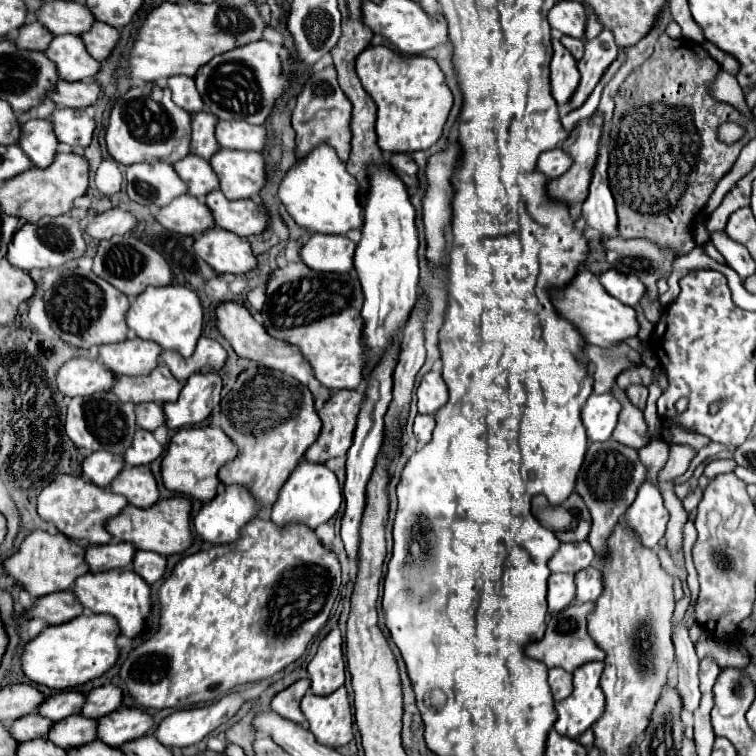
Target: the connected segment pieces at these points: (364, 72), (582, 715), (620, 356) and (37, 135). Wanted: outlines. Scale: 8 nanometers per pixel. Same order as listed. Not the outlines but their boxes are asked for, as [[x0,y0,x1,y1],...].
[[357,46,453,152],[553,662,605,738],[583,342,641,394],[21,120,57,168]]

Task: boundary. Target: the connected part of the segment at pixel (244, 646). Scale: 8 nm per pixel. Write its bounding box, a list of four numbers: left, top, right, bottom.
[119,518,341,710]

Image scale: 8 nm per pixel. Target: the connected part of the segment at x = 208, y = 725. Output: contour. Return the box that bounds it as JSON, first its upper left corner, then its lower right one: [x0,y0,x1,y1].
[155,694,245,748]

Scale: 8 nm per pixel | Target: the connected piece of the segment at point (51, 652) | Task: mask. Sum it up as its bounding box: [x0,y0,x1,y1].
[21,614,119,690]

